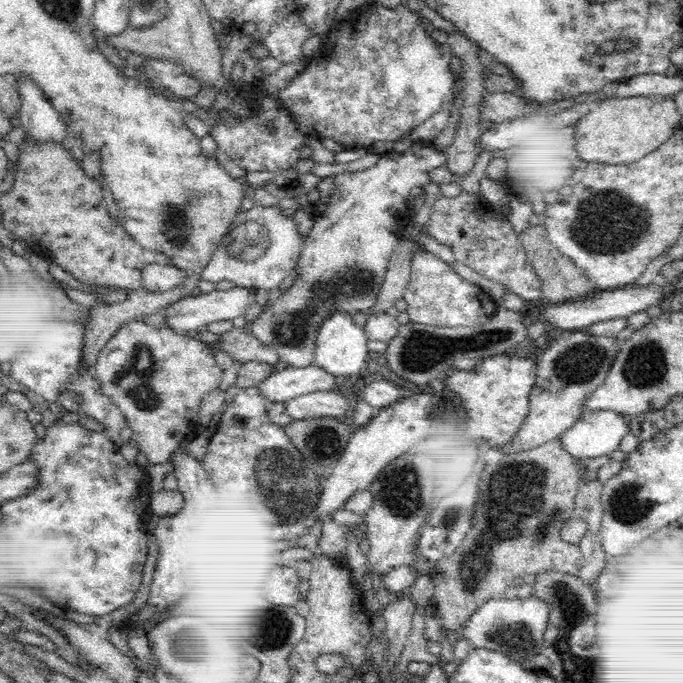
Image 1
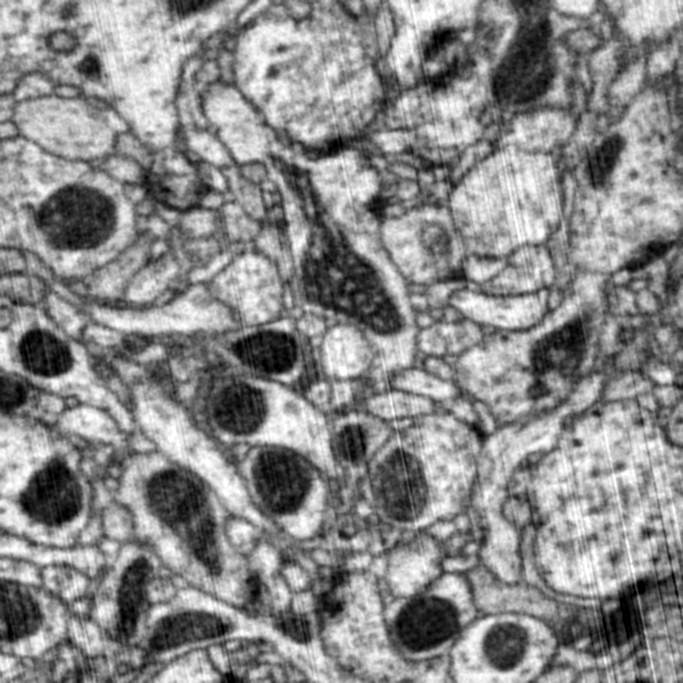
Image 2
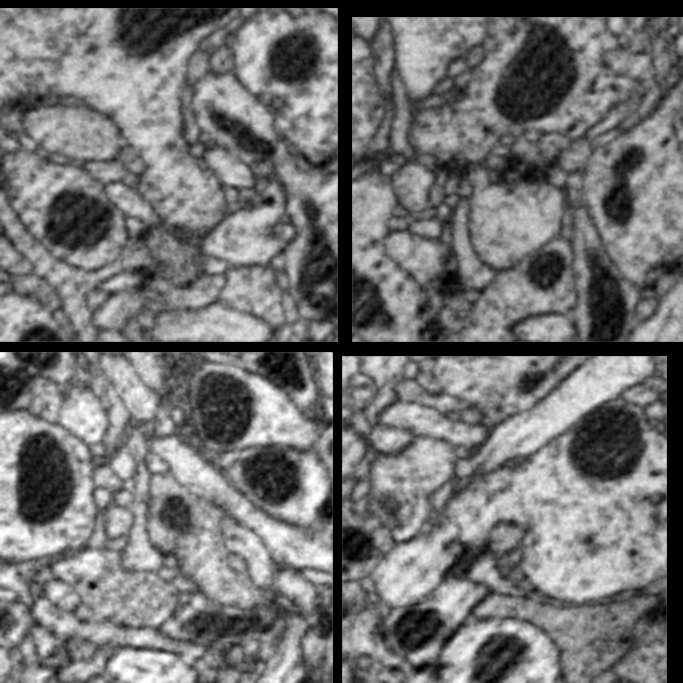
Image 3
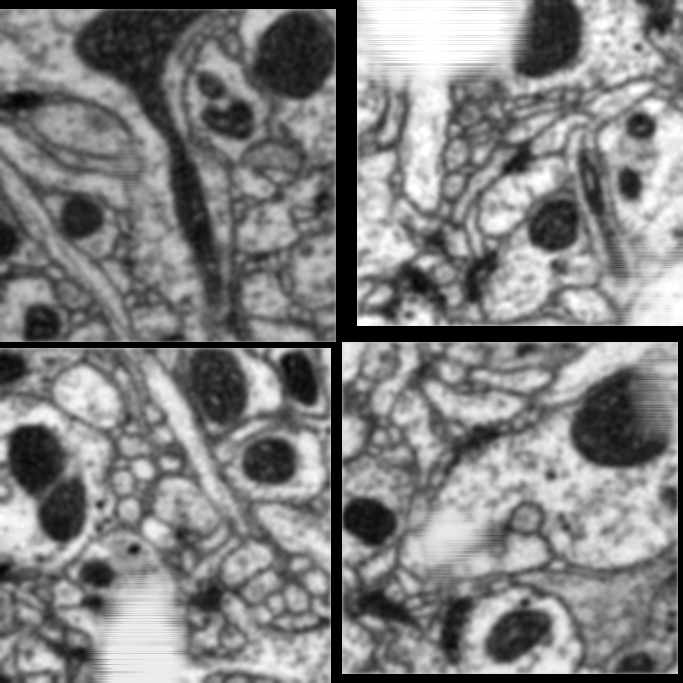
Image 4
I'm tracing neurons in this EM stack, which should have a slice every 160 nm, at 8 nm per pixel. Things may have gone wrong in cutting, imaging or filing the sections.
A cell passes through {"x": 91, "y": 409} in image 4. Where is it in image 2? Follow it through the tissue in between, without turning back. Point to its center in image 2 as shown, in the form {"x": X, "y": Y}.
{"x": 96, "y": 426}

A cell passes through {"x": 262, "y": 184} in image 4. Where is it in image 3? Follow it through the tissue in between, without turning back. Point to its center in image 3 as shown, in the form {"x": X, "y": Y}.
{"x": 232, "y": 172}

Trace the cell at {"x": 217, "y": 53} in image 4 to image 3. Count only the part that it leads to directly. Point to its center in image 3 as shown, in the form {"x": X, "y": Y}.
{"x": 333, "y": 271}

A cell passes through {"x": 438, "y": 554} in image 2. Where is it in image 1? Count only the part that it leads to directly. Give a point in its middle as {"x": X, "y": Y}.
{"x": 280, "y": 586}

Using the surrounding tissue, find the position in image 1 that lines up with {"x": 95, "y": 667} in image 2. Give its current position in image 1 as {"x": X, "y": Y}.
{"x": 587, "y": 667}

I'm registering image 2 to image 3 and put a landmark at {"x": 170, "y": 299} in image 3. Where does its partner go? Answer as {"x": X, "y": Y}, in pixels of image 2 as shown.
{"x": 174, "y": 291}

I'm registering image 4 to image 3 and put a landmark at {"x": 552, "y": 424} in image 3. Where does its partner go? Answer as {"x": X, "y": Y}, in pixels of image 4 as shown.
{"x": 564, "y": 401}

